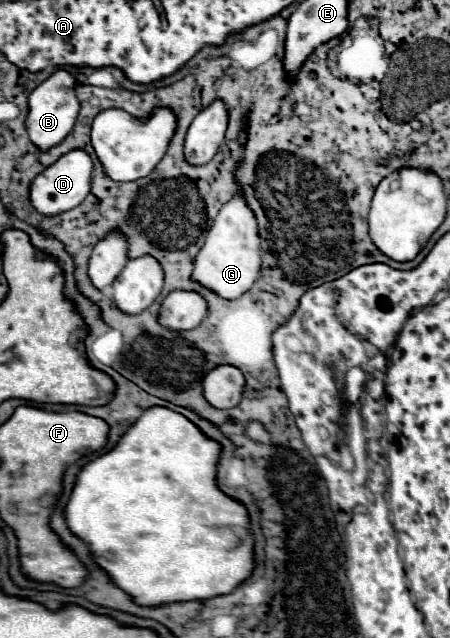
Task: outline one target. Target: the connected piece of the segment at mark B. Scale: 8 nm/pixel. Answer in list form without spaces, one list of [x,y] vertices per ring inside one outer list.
[[[56,70],[50,78],[46,78],[40,86],[32,90],[28,96],[28,114],[26,114],[26,130],[30,136],[30,142],[40,150],[46,152],[54,146],[58,146],[74,128],[80,104],[74,94],[74,76],[66,70]]]

